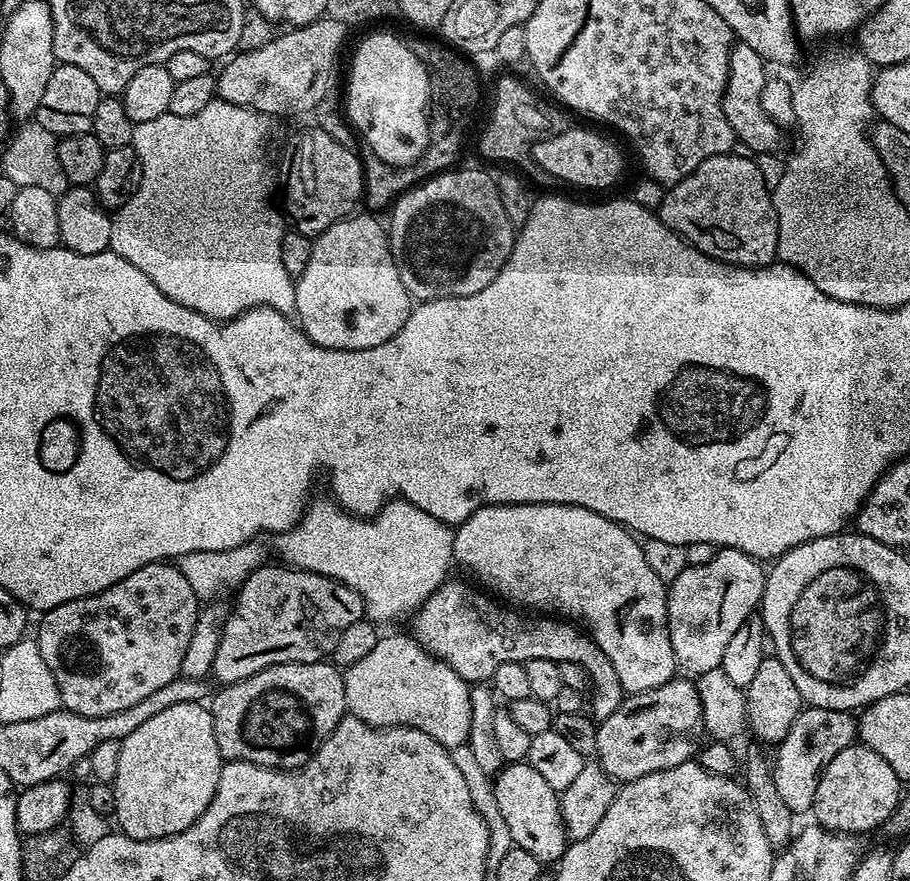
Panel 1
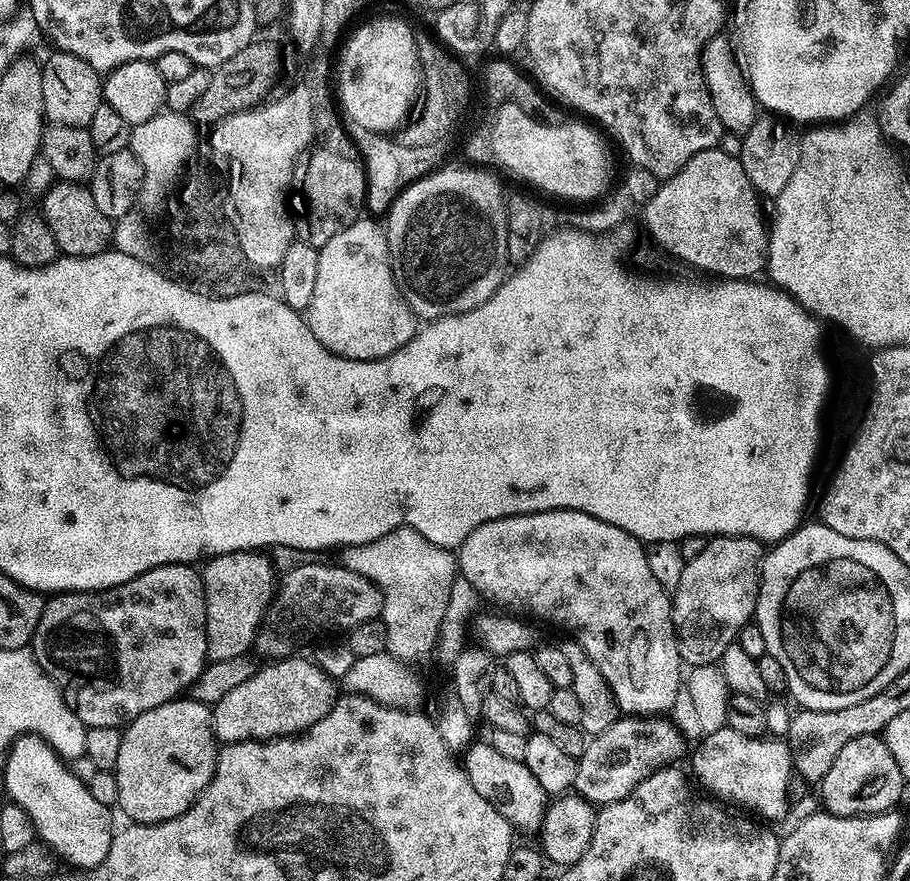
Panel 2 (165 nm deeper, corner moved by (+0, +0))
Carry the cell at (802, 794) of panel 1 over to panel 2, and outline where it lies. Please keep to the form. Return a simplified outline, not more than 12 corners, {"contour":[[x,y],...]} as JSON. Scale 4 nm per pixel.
{"contour":[[870,704],[787,721],[795,775],[819,785],[846,742],[884,731]]}

